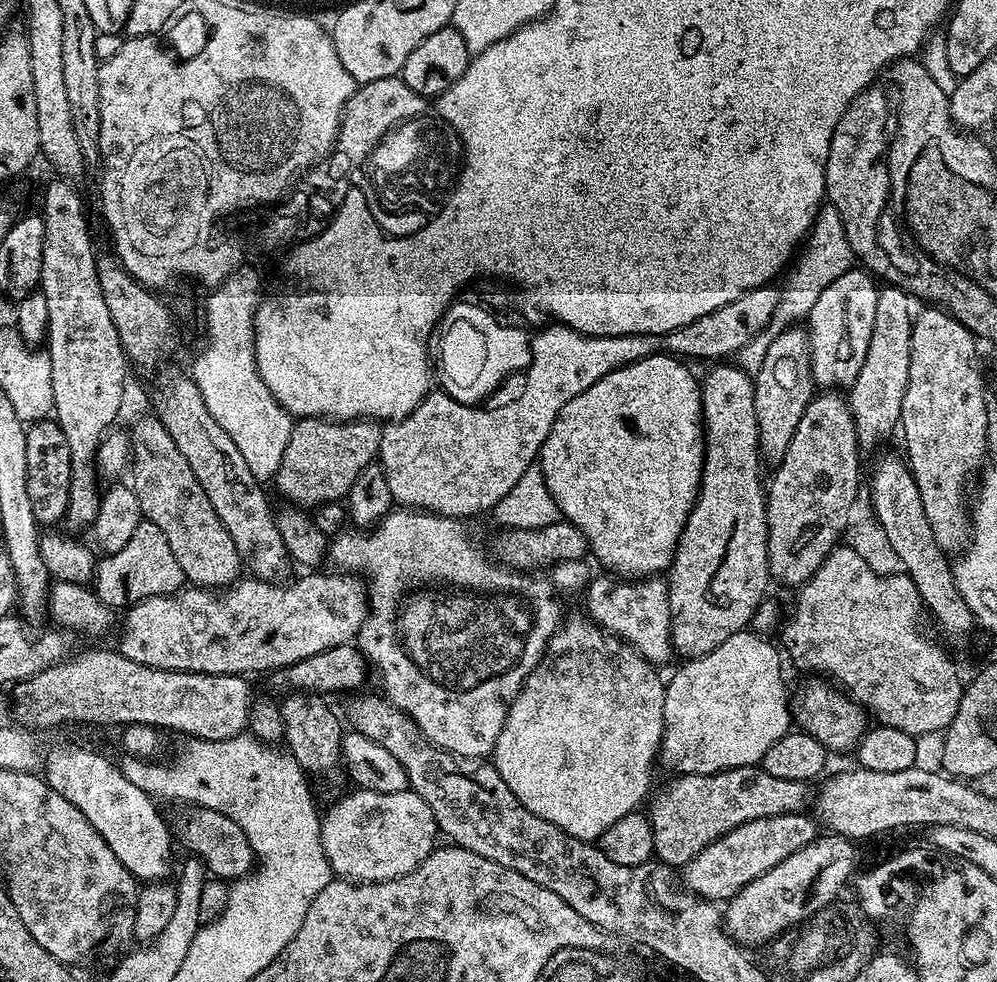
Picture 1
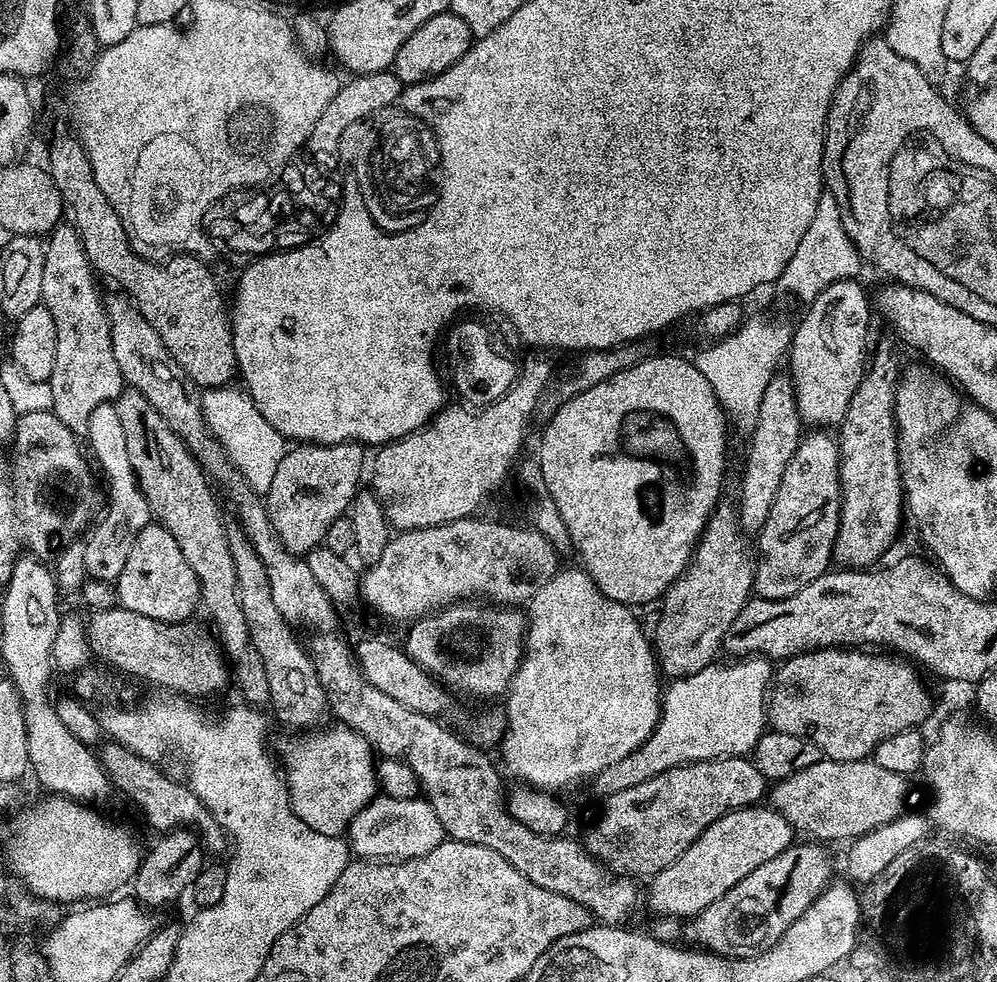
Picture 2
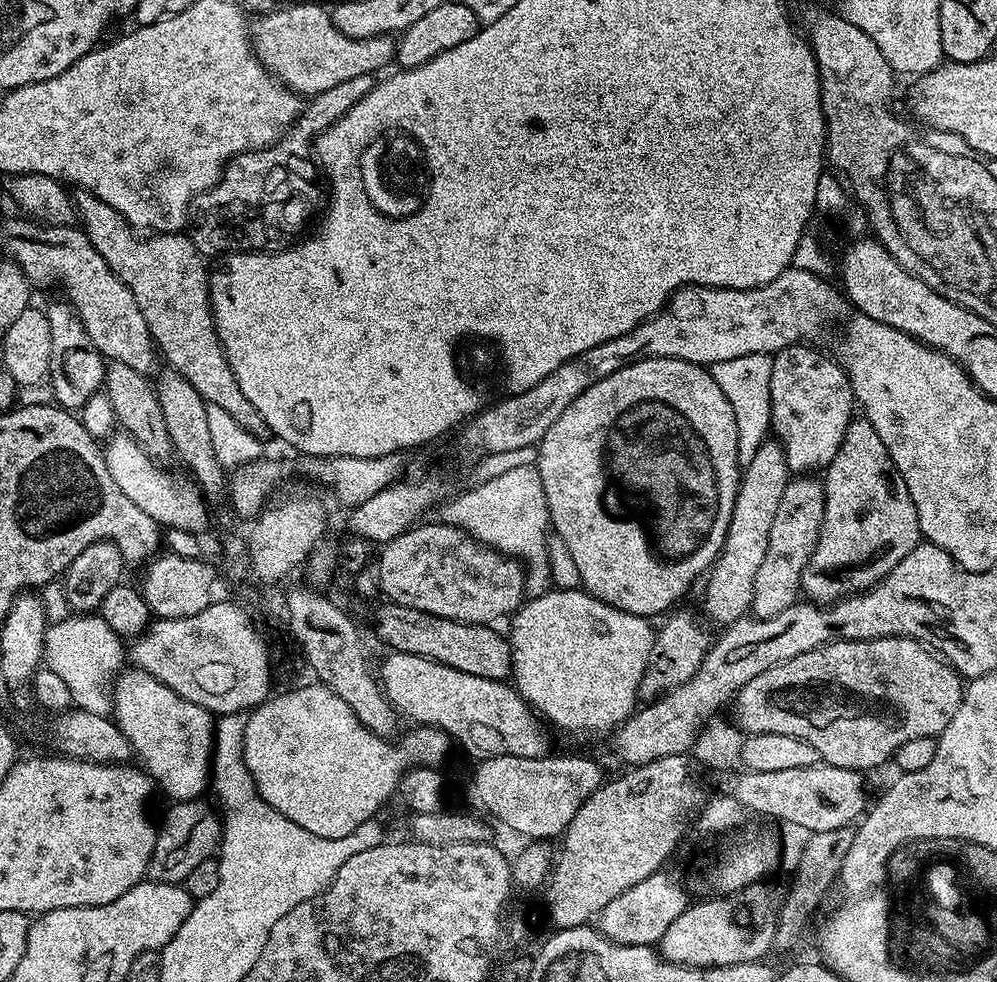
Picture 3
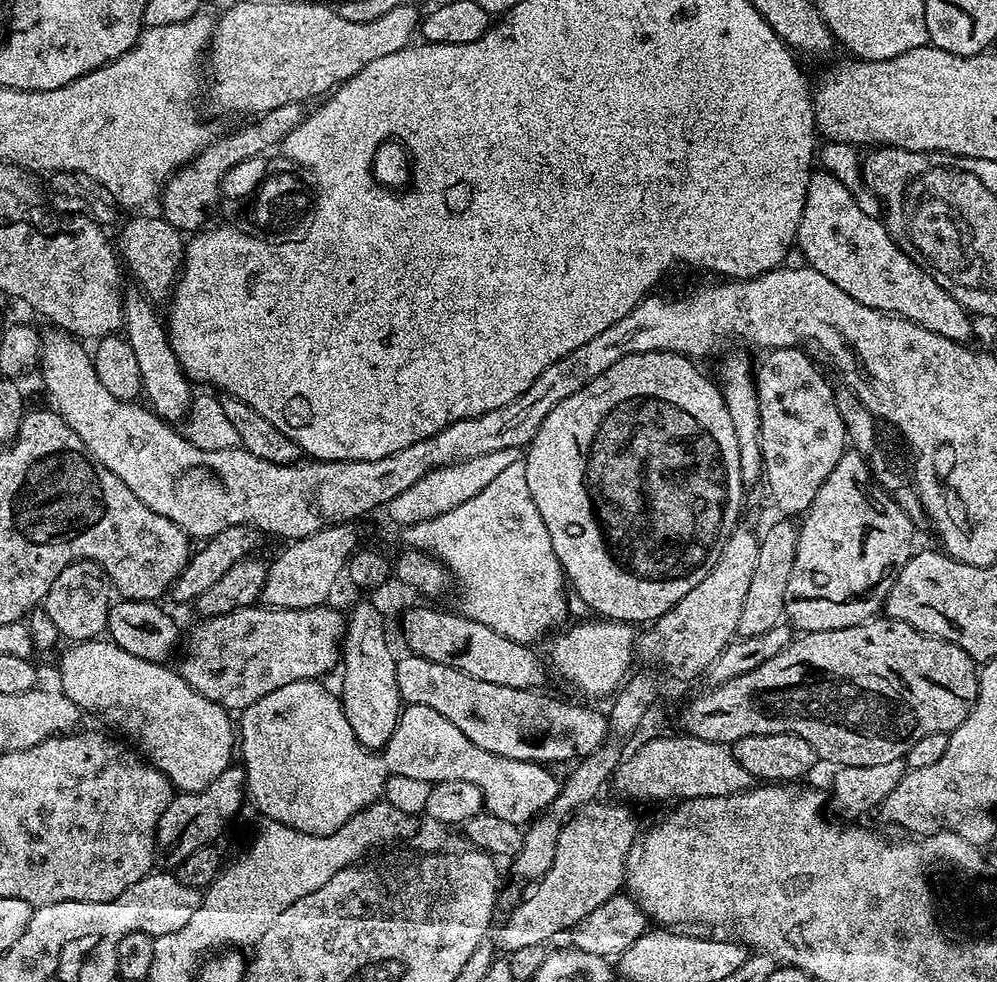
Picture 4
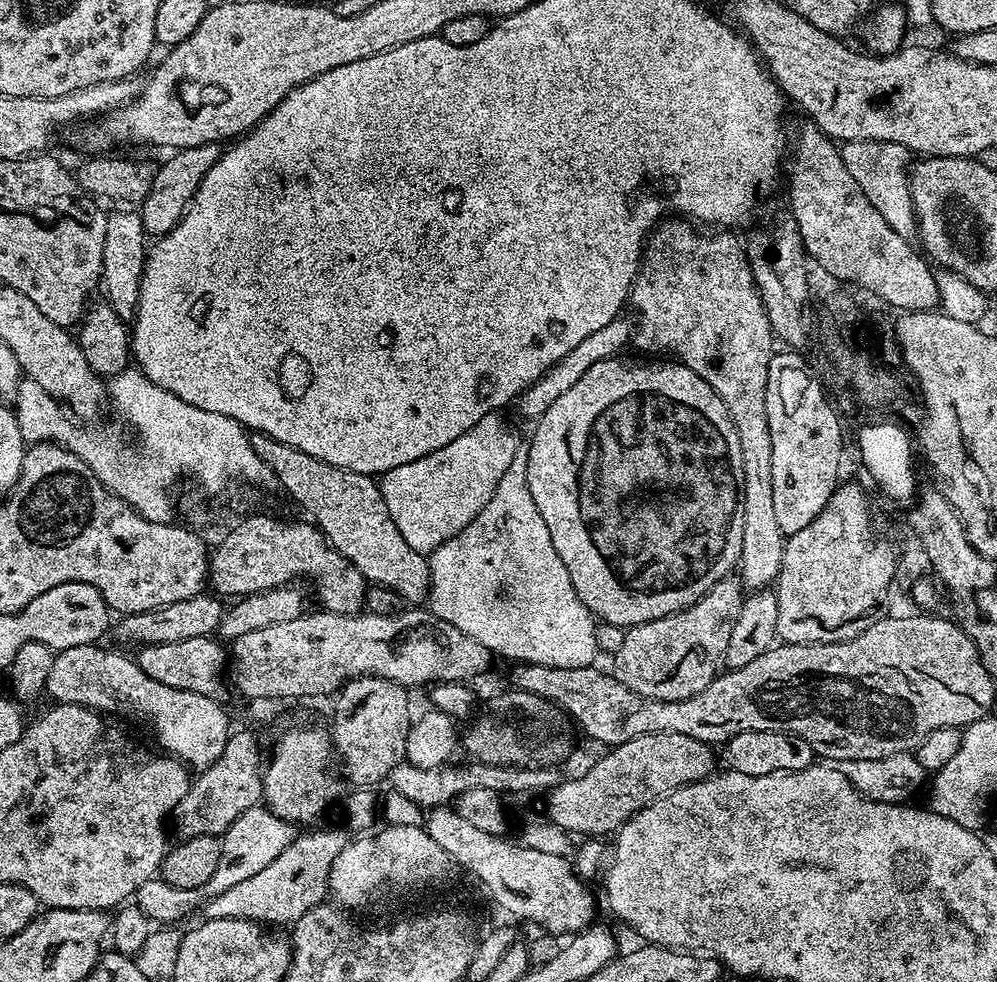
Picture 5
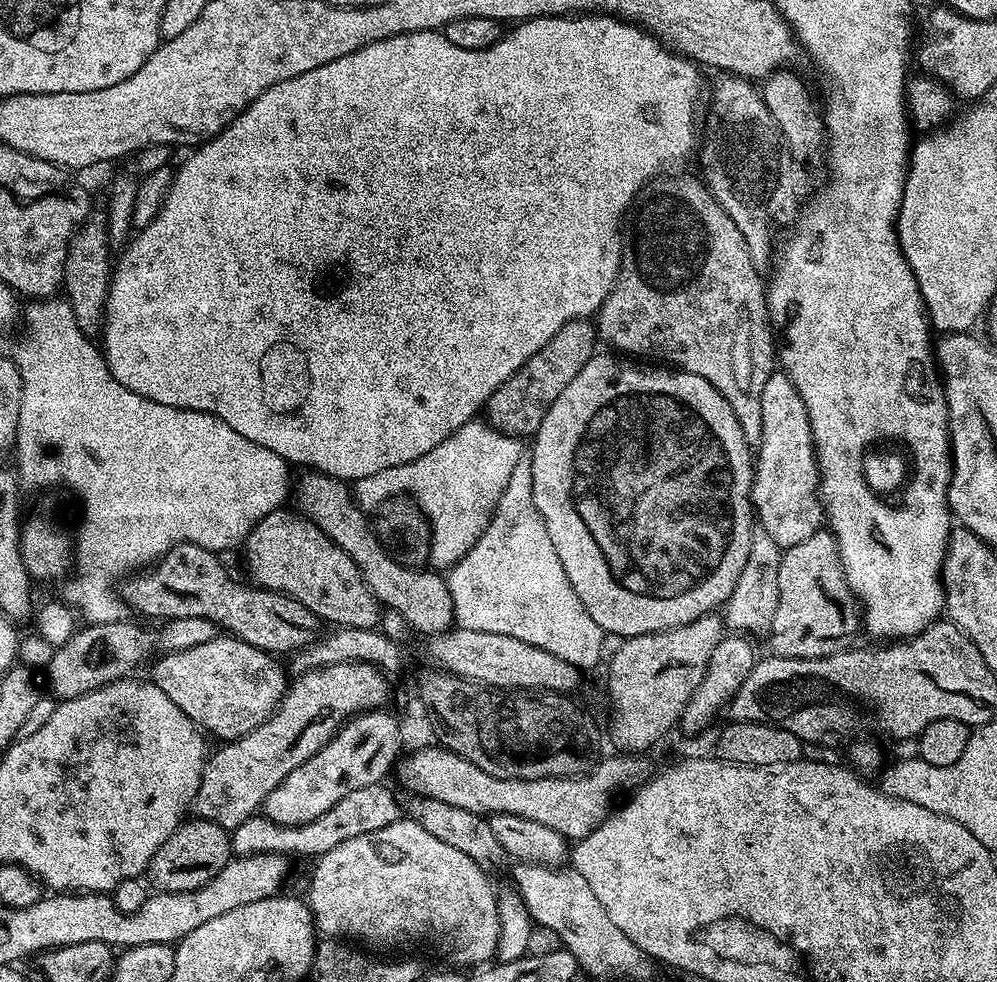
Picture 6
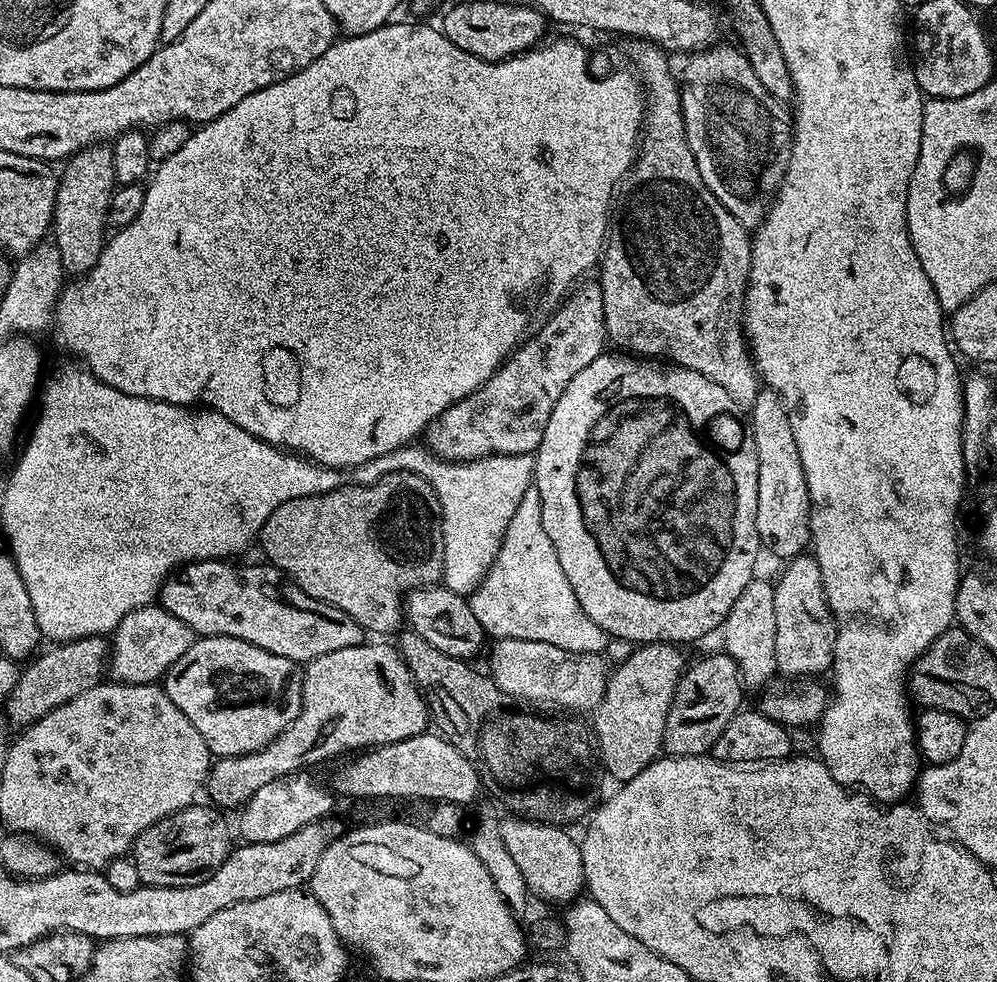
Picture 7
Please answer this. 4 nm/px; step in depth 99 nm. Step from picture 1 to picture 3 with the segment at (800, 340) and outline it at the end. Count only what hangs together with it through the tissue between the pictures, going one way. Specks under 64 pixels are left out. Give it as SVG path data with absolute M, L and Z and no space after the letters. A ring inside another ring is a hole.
M768 438L760 445L751 463L740 473L740 485L736 491L734 510L730 514L730 526L714 567L707 573L708 585L704 588L703 615L719 626L733 624L751 609L754 594L754 574L766 558L766 542L770 538L770 526L774 514L778 514L778 502L786 490L790 473L780 441Z

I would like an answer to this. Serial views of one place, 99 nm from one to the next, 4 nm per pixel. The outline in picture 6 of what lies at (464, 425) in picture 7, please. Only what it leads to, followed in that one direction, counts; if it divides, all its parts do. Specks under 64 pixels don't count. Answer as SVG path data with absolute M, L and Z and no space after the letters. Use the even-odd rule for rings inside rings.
M577 318L566 322L562 330L538 354L534 354L516 373L488 400L486 420L492 427L508 436L517 438L535 437L536 431L542 426L542 418L546 418L546 410L554 406L554 398L570 386L574 374L586 366L586 362L597 351L598 328L591 319Z

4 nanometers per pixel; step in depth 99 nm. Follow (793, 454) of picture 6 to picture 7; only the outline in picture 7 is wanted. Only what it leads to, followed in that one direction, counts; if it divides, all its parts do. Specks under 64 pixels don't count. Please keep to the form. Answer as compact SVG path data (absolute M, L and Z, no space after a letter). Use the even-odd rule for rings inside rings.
M761 387L750 409L750 431L754 438L754 450L758 454L758 538L765 549L776 556L795 558L809 547L812 531L808 525L808 491L806 474L802 470L802 458L798 458L798 446L794 443L794 434L790 431L790 418L772 388Z

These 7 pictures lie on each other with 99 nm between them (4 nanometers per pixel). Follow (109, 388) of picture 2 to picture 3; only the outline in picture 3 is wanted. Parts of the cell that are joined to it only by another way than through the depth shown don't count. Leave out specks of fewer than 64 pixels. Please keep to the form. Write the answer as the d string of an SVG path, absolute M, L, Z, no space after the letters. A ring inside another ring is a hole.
M59 298L46 308L50 324L50 362L48 376L52 386L52 395L59 407L80 410L92 395L104 387L105 357L90 342L90 334L82 326L78 314L67 299Z

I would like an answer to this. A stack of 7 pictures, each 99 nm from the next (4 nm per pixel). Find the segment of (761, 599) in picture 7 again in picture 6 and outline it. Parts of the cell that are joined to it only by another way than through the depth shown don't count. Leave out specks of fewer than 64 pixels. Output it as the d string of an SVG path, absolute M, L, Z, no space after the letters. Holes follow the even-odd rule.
M757 527L750 538L746 566L742 566L742 574L738 574L738 582L734 582L734 590L722 608L722 616L729 629L743 630L748 634L767 633L771 629L774 610L778 610L778 566L781 555L778 542L774 542L774 538L770 538L764 528Z

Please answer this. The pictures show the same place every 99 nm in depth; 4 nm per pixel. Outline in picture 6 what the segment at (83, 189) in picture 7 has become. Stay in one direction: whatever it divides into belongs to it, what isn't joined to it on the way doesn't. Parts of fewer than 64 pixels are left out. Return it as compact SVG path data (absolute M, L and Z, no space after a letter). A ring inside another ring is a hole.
M89 218L76 229L68 244L68 257L64 263L63 295L74 310L74 318L84 335L96 338L104 326L104 307L108 301L108 283L112 280L114 252L108 238L108 225L103 219Z

